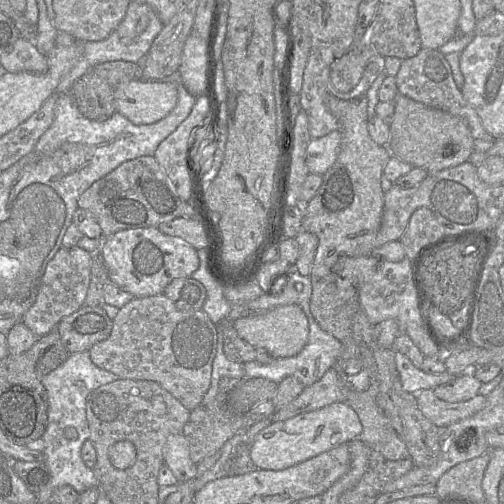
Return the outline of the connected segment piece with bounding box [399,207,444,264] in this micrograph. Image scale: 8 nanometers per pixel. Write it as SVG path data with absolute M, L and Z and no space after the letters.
M425 207L413 212L408 226L400 238L406 257L413 264L417 255L426 246L437 242L443 235L443 229L433 213Z

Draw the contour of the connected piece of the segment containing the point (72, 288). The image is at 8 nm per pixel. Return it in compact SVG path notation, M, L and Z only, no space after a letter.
M77 246L61 247L50 260L41 280L37 298L23 315L24 323L36 336L42 337L53 329L66 316L79 310L85 302L90 283L92 255Z

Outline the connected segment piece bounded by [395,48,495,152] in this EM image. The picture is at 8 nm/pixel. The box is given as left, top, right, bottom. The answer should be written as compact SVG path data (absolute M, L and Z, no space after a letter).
M422 48L415 56L404 59L395 80L399 94L428 107L440 109L462 118L471 131L474 152L486 152L493 146L495 139L485 130L477 112L466 101L461 90L457 87L451 67L445 55L440 51Z

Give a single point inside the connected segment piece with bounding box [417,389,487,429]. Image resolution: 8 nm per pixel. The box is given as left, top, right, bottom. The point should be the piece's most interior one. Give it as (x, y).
(441, 413)

